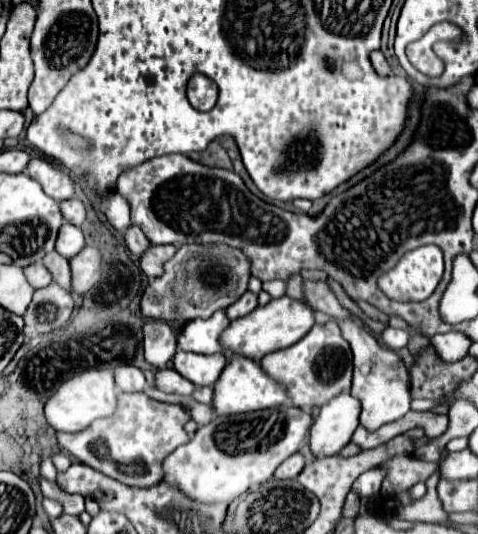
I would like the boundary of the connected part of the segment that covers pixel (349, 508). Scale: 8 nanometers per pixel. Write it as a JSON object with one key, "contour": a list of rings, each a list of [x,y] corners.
{"contour":[[[351,490],[345,498],[345,504],[343,504],[343,516],[345,518],[355,518],[357,510],[359,510],[359,494],[355,490]]]}

